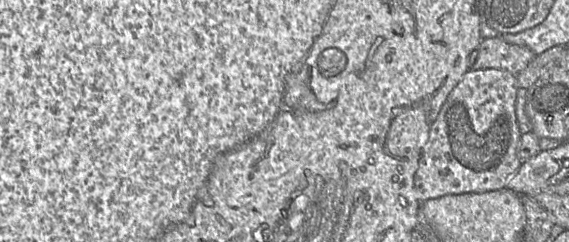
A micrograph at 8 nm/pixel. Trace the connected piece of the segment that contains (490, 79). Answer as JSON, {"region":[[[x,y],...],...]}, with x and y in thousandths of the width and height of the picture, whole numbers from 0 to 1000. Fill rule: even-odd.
{"region":[[[824,285],[814,310],[757,517],[742,616],[728,723],[736,831],[889,773],[916,682],[909,649],[916,570],[907,483],[909,372],[907,314],[888,289]]]}

